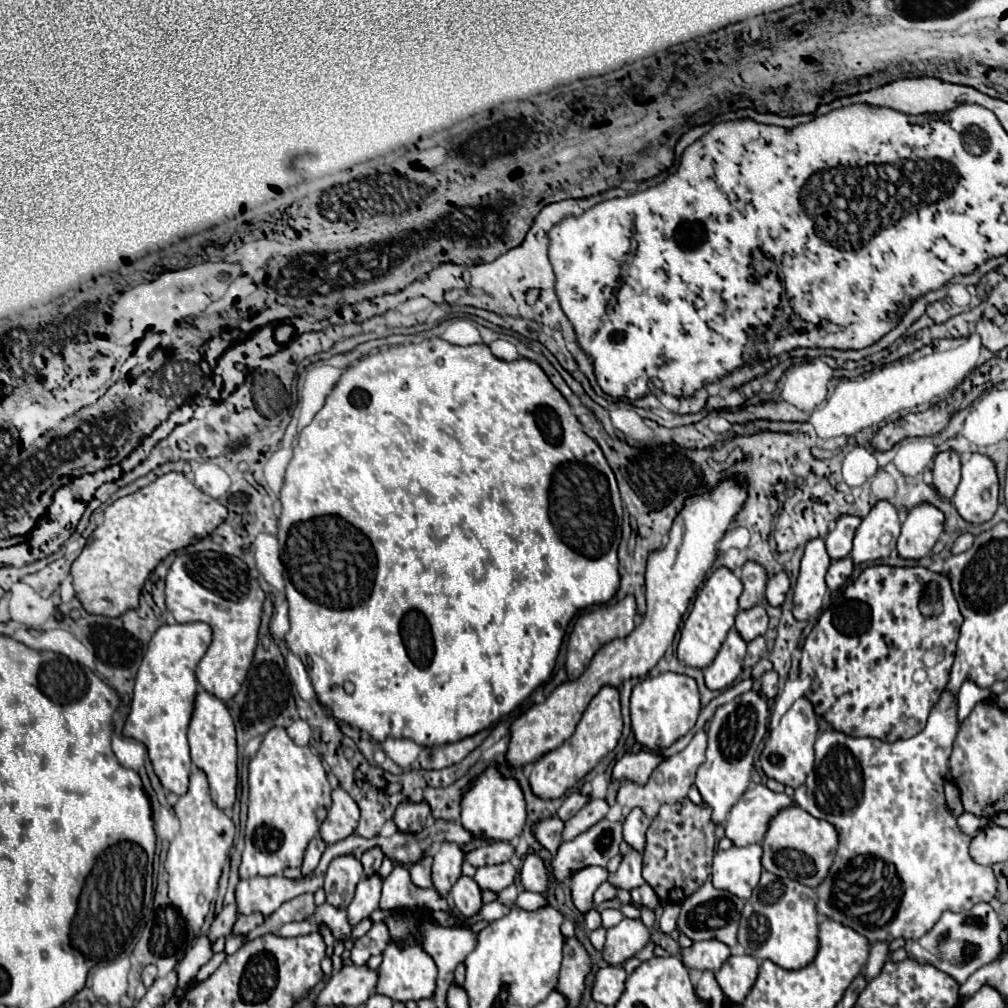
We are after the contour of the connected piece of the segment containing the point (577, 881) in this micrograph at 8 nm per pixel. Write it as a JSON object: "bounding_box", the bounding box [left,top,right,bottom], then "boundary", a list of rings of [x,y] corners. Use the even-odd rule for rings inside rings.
{"bounding_box":[571,866,609,914],"boundary":[[[587,866],[583,870],[577,870],[571,874],[571,898],[575,908],[581,914],[587,914],[593,906],[593,892],[607,880],[609,872],[601,866]]]}

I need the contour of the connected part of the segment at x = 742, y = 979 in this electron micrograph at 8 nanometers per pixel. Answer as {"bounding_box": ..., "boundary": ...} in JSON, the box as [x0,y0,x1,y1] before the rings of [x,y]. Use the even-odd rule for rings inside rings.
{"bounding_box":[715,956,759,1004],"boundary":[[[731,956],[727,964],[715,974],[723,994],[729,998],[733,1004],[741,1004],[745,996],[751,992],[755,980],[757,980],[759,964],[753,956]]]}

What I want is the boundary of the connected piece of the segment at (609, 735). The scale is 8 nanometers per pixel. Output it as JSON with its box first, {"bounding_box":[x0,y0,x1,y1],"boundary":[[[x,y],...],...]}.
{"bounding_box":[529,686,623,800],"boundary":[[[605,686],[599,690],[599,694],[587,706],[573,736],[567,742],[563,742],[559,748],[541,756],[533,764],[533,770],[529,776],[529,784],[531,784],[533,794],[543,800],[561,798],[569,788],[573,788],[581,778],[585,778],[605,754],[609,754],[617,746],[621,730],[623,730],[623,720],[621,720],[619,692],[617,692],[617,688]]]}

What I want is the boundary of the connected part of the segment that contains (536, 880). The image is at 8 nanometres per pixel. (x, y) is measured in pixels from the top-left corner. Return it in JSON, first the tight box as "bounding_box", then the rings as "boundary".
{"bounding_box":[519,854,549,894],"boundary":[[[527,854],[519,876],[521,876],[521,888],[523,890],[545,894],[547,888],[549,888],[547,868],[545,868],[543,860],[537,854]]]}

